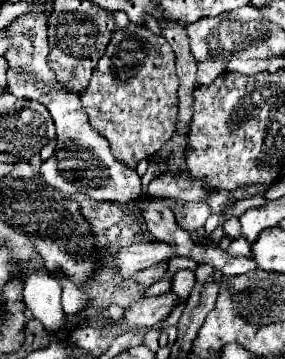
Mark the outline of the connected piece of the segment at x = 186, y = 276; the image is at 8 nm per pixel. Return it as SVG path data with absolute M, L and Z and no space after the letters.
M188 269L186 271L178 271L174 275L174 279L172 279L172 293L178 295L180 301L184 301L190 295L190 291L192 291L194 281L196 281L196 277L194 277L192 271L188 271Z

